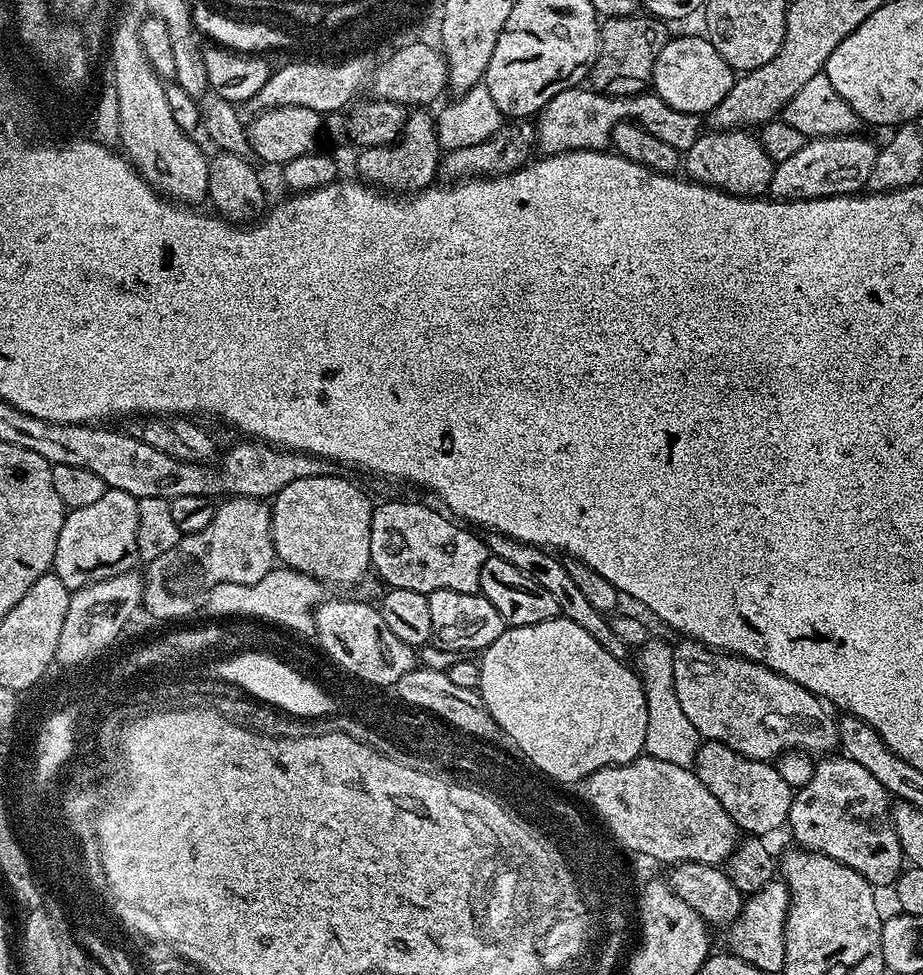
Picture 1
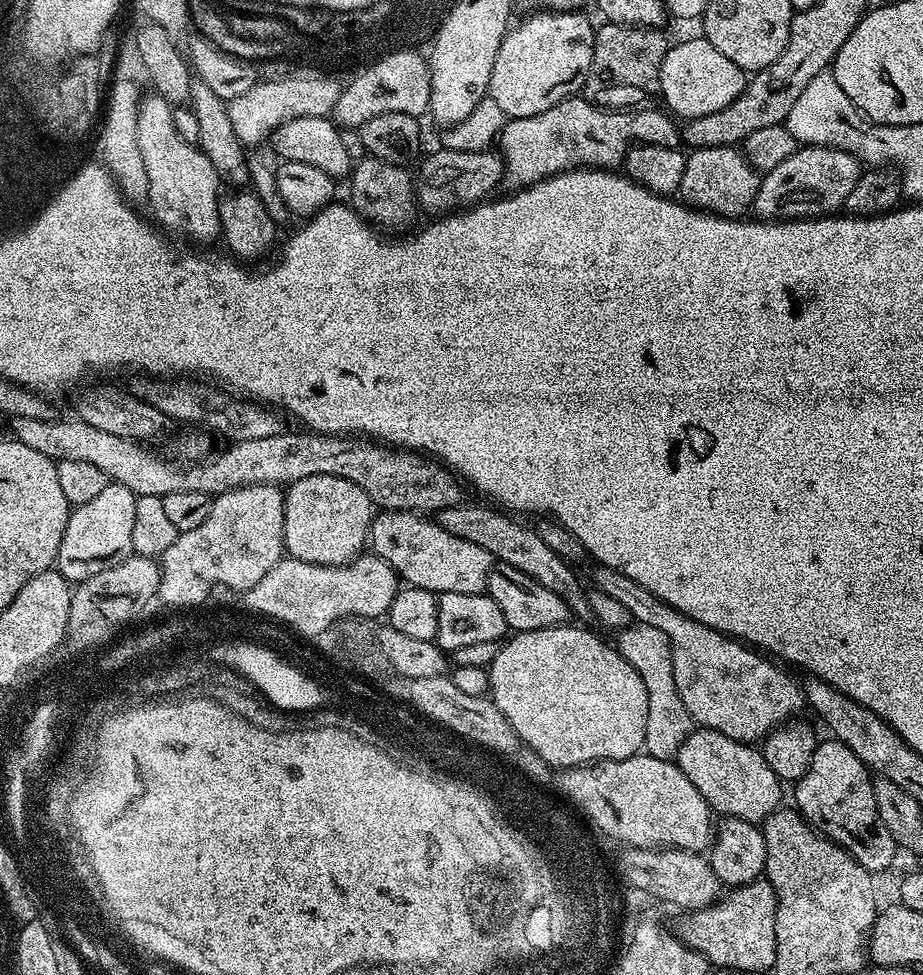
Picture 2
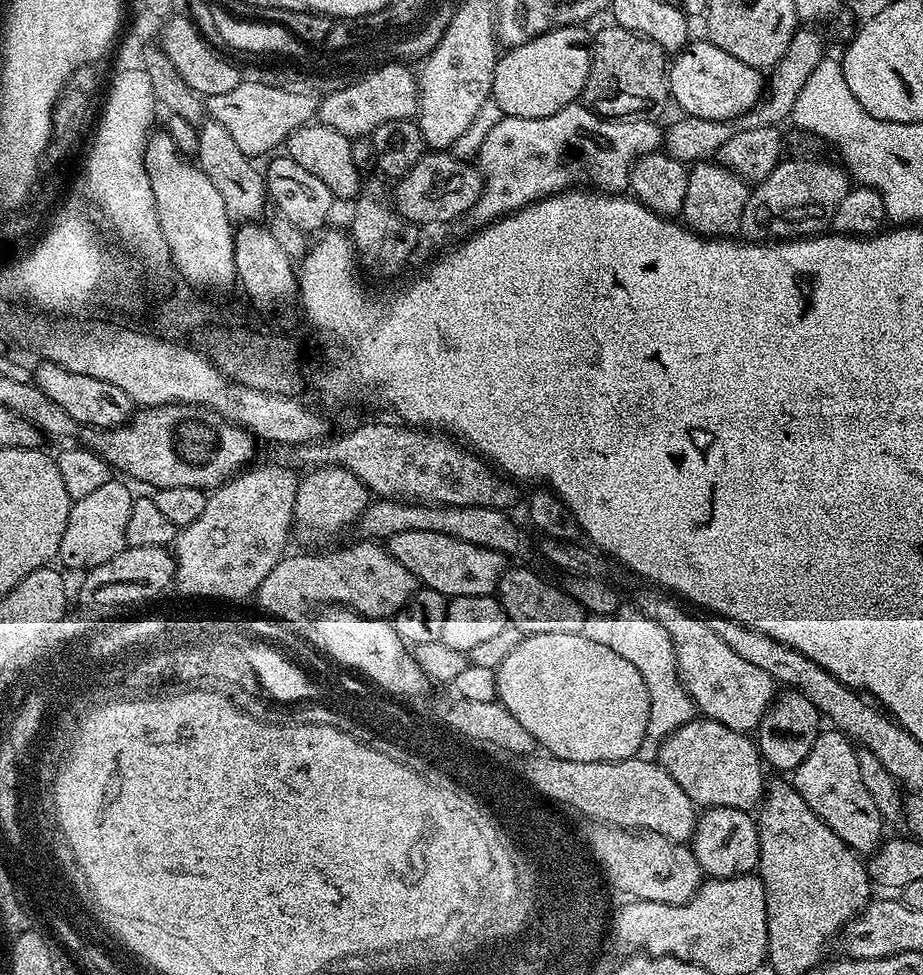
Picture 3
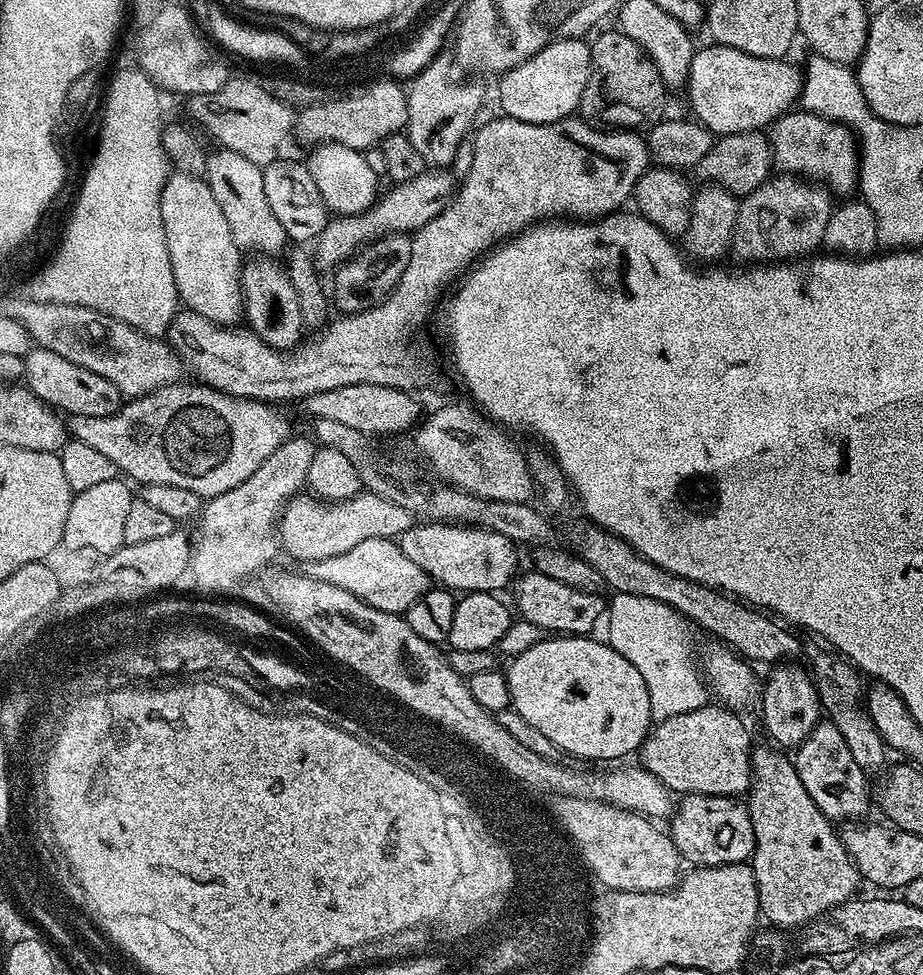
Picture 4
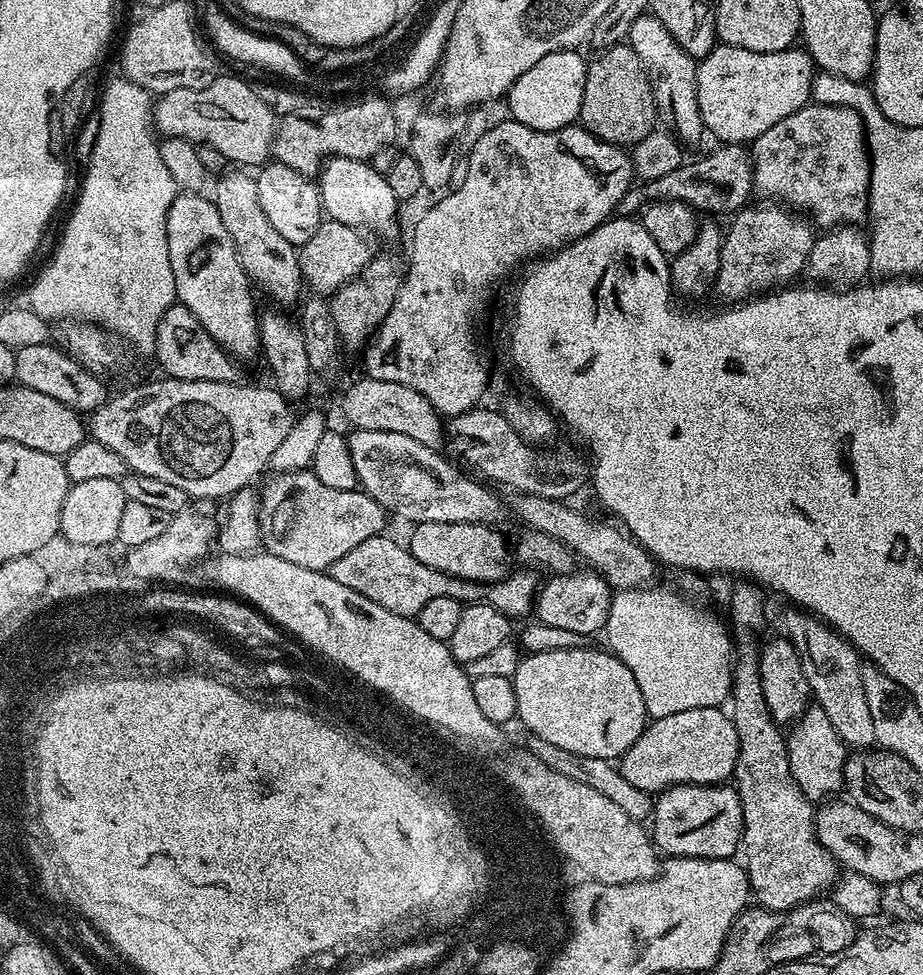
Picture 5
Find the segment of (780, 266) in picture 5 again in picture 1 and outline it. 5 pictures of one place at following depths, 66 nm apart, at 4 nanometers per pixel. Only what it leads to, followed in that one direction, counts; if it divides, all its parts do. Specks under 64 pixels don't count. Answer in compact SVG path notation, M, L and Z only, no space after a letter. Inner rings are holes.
M860 135L805 139L802 150L797 150L791 158L786 158L786 162L773 167L771 195L778 200L817 200L857 195L868 183L878 151L877 141Z

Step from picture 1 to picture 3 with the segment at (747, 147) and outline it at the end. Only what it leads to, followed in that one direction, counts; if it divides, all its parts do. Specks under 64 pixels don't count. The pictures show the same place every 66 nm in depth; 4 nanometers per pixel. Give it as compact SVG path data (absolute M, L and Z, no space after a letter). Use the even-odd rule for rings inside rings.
M711 159L699 161L688 170L686 202L682 202L682 220L699 236L732 238L740 232L742 210L746 210L749 185L738 174Z

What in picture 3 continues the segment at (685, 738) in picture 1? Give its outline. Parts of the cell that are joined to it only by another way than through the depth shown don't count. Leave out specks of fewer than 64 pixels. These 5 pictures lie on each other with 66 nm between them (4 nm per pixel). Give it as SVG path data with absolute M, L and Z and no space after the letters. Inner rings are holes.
M635 606L617 608L607 624L606 643L615 652L622 654L626 662L631 662L637 668L638 674L642 674L642 682L646 682L646 694L650 694L650 722L646 722L647 739L659 742L671 732L679 730L686 722L697 719L696 704L683 688L676 672L674 645L670 634Z

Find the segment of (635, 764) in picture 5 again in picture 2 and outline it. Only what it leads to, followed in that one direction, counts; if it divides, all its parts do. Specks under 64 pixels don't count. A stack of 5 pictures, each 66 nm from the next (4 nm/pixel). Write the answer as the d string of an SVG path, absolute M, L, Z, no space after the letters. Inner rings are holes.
M697 727L676 751L674 763L702 794L712 812L721 812L721 817L733 816L759 825L781 807L782 782L774 770L766 766L763 751L751 743L726 738L726 734L718 734L718 730Z

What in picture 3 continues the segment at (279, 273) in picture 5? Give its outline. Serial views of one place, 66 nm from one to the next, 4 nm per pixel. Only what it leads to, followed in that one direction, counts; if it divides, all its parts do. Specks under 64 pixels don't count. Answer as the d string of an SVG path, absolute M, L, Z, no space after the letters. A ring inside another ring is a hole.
M205 119L199 130L194 160L210 178L210 182L214 182L218 194L222 194L222 202L226 202L226 214L233 222L259 221L265 215L264 204L266 208L266 176L261 166L259 168L256 165L259 163L253 157L242 154L241 148L234 142L234 134L230 134L222 122Z

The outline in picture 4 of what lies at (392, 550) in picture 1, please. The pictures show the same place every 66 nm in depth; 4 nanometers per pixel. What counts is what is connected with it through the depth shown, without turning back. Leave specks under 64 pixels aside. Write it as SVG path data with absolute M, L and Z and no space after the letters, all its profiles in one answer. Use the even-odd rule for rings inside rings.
M417 522L413 528L403 532L398 543L406 558L416 563L422 570L426 570L429 581L435 582L439 587L451 590L456 594L466 592L495 592L503 593L513 583L517 575L516 552L517 545L497 532L479 526L463 526L458 522Z

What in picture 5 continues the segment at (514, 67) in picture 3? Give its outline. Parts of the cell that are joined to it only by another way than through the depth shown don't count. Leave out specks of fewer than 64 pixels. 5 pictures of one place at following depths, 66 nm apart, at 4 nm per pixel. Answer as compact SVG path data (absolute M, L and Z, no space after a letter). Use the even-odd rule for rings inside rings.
M565 50L546 54L522 74L514 82L514 86L508 91L506 103L508 103L507 115L513 120L522 122L522 126L530 126L530 130L562 130L575 125L580 118L582 106L582 90L586 90L586 74L589 61L580 57L576 50Z

